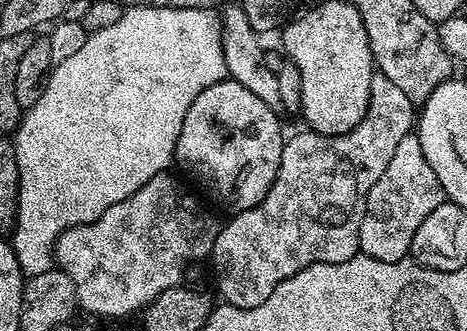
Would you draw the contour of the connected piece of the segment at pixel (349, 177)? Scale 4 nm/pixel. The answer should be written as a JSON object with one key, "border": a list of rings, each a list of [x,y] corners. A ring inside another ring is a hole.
{"border":[[[376,73],[372,77],[370,104],[356,129],[343,135],[317,135],[312,130],[302,129],[299,135],[291,139],[289,136],[282,145],[276,181],[272,181],[272,189],[268,189],[264,201],[252,209],[237,212],[231,223],[221,224],[212,252],[221,298],[233,307],[255,307],[268,301],[272,289],[276,289],[280,281],[288,281],[288,277],[300,273],[300,269],[314,263],[348,261],[359,254],[358,234],[368,193],[372,185],[380,181],[380,173],[384,173],[396,145],[400,145],[415,127],[414,102],[393,81],[388,81],[388,77]]]}

